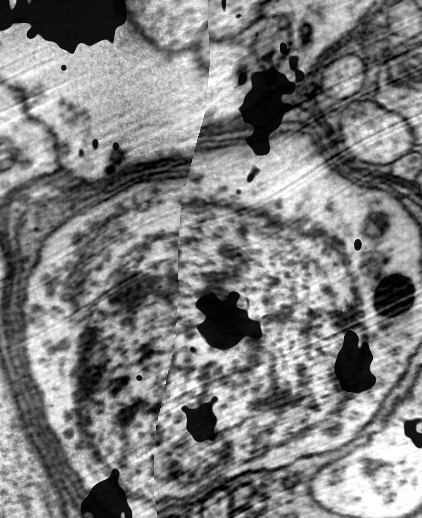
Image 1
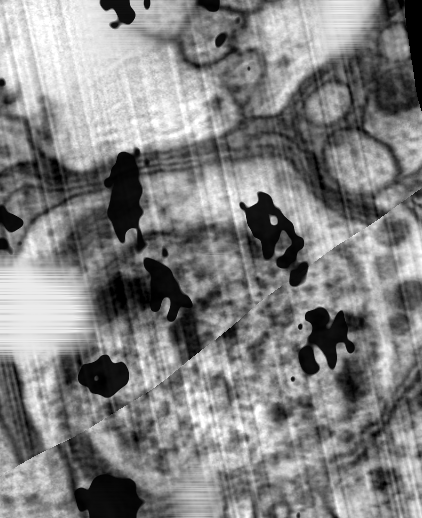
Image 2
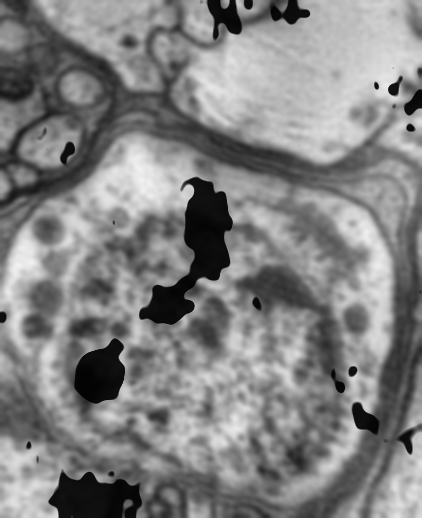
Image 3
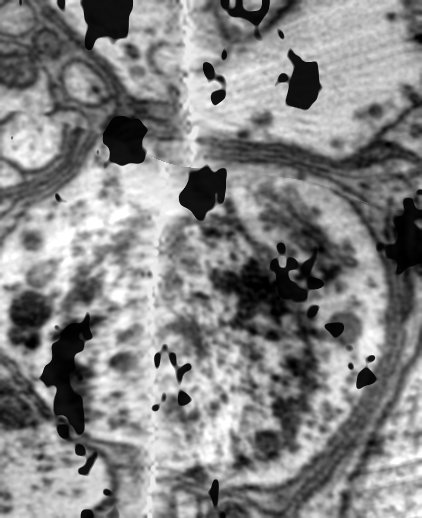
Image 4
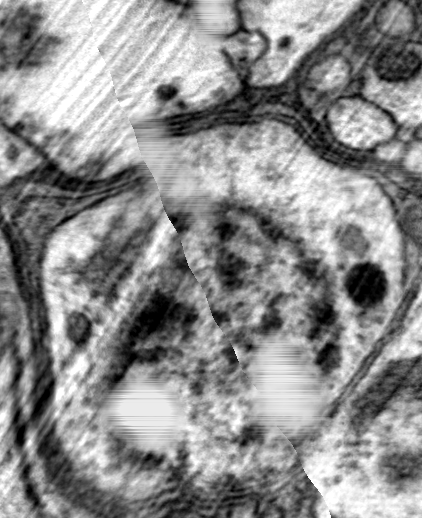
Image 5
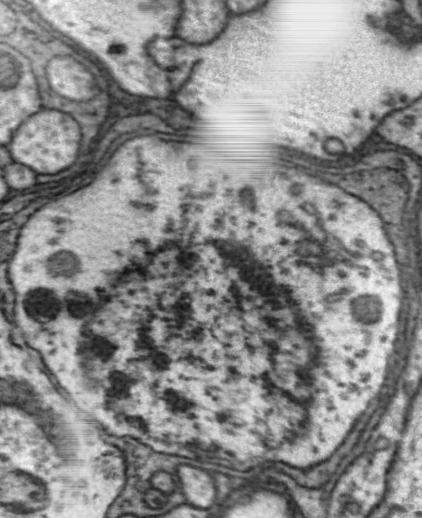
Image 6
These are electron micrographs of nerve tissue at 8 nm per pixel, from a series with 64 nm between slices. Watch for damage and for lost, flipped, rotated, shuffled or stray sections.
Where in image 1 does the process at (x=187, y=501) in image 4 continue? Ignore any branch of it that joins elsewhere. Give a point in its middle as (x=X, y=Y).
(x=217, y=507)

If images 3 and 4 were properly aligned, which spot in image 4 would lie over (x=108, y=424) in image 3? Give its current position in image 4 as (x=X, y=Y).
(x=98, y=414)

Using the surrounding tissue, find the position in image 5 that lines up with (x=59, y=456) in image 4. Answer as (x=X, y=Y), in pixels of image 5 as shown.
(x=340, y=443)

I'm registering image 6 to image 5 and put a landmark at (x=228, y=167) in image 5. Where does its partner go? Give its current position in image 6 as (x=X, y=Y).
(x=189, y=196)

